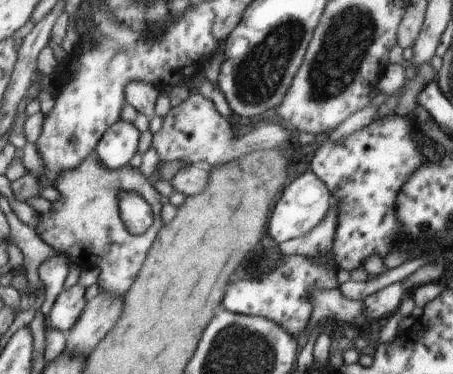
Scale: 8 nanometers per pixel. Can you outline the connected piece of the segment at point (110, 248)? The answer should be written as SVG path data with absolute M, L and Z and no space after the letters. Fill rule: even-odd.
M97 154L87 158L77 170L61 172L61 178L55 187L61 193L61 198L52 203L51 213L39 213L39 224L36 229L39 236L60 251L65 249L71 260L77 258L83 262L91 262L93 266L95 264L101 266L99 286L104 292L125 296L138 278L155 237L163 225L161 194L153 188L153 184L147 180L139 168L131 168L127 164L119 170L111 170L103 164ZM121 190L139 194L151 206L154 212L153 224L143 234L133 235L125 228L119 214ZM95 242L99 242L97 248L95 248Z

